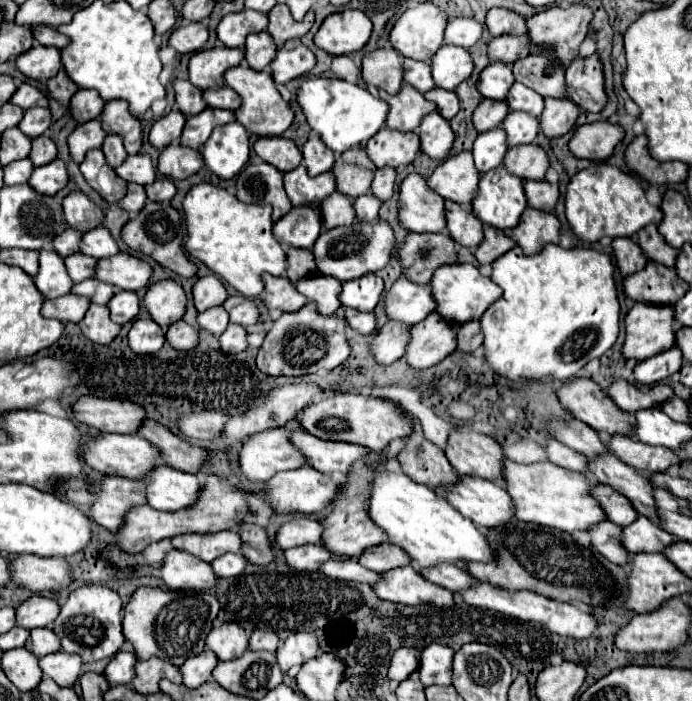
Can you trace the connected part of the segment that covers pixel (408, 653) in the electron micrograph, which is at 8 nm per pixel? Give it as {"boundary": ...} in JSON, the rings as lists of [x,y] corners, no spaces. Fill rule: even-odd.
{"boundary":[[[399,648],[389,664],[389,680],[403,682],[409,678],[419,666],[419,656],[421,652],[417,648]]]}

